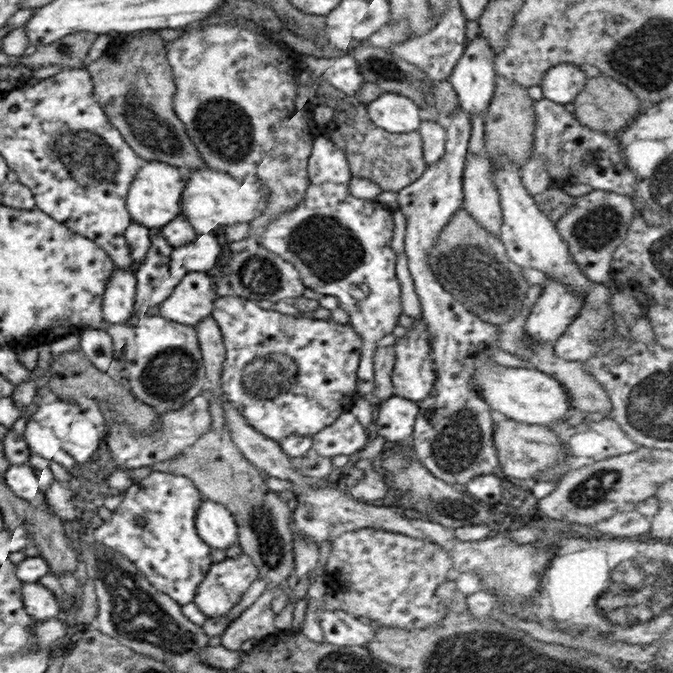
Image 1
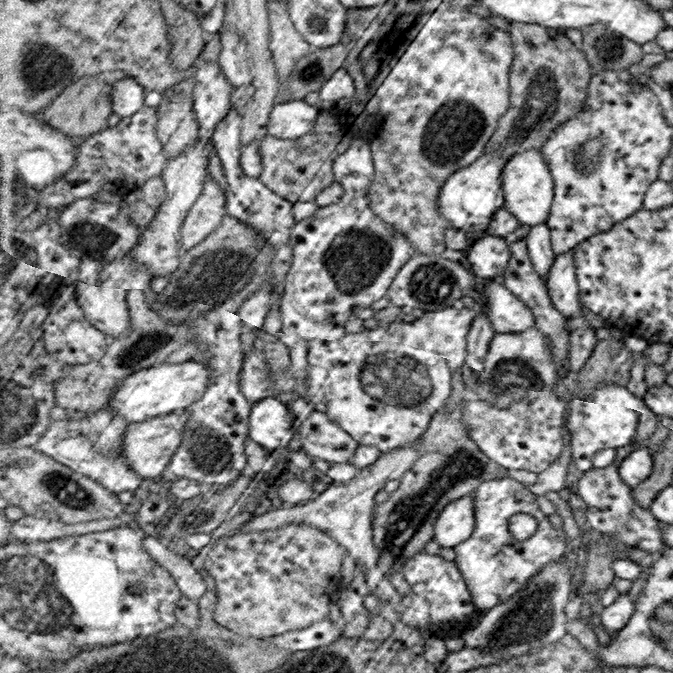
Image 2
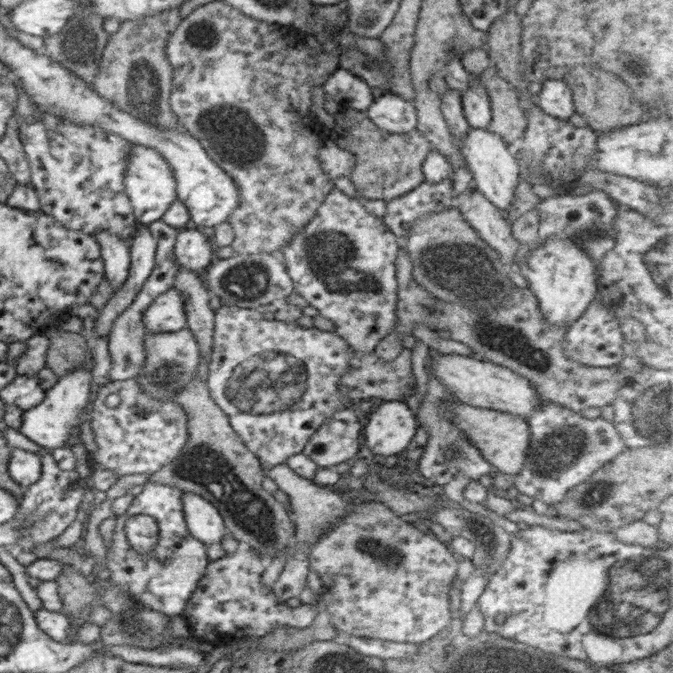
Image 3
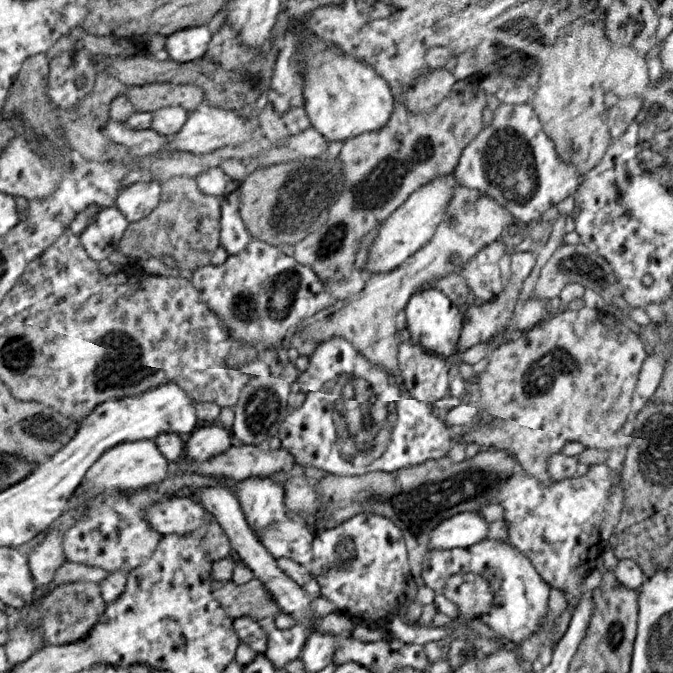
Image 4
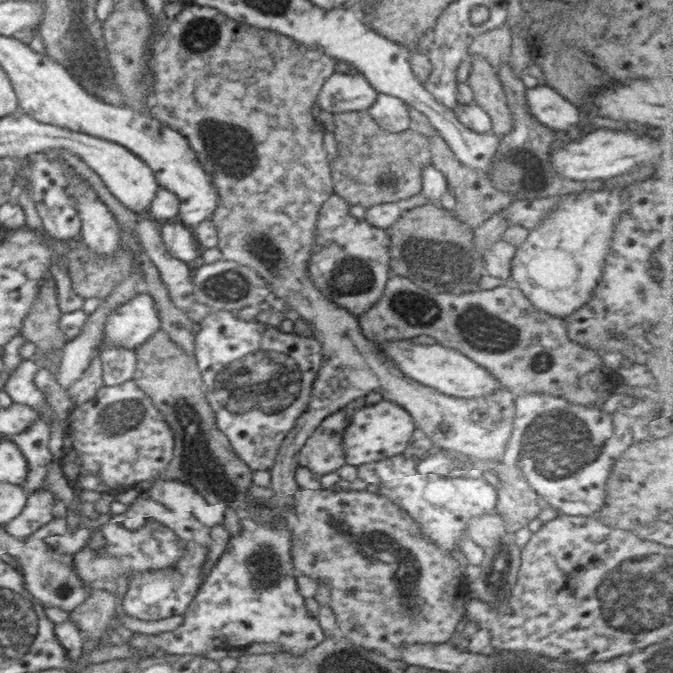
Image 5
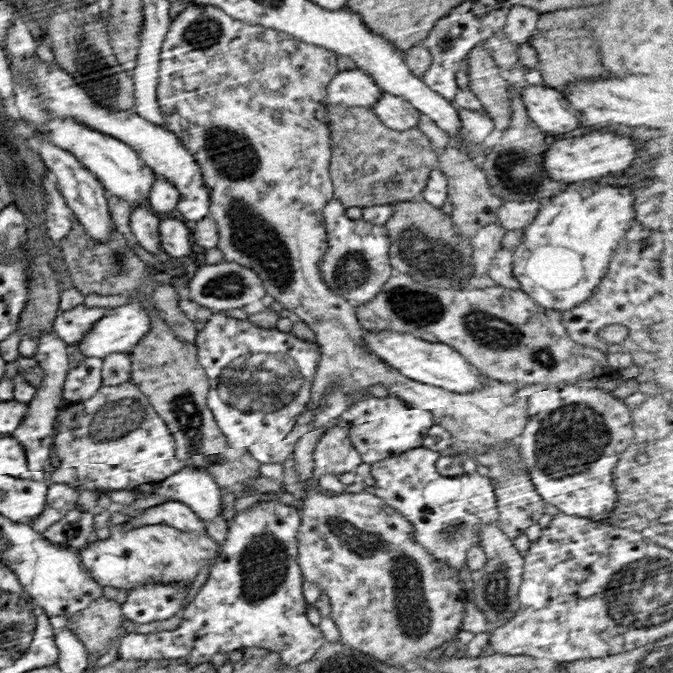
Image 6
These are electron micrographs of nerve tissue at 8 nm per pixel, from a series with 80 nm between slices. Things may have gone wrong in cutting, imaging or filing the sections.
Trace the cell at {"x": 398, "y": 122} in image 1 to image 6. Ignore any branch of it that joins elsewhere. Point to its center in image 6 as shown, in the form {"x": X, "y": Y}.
{"x": 398, "y": 114}

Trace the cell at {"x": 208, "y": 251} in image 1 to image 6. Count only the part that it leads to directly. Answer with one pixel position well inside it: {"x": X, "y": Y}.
{"x": 175, "y": 238}

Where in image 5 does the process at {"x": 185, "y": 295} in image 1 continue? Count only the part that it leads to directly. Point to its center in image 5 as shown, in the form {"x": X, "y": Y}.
{"x": 132, "y": 326}

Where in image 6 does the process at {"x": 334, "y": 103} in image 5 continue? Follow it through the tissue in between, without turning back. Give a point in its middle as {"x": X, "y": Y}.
{"x": 350, "y": 88}

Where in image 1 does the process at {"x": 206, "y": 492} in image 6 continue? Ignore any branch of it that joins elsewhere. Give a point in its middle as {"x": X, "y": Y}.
{"x": 216, "y": 526}

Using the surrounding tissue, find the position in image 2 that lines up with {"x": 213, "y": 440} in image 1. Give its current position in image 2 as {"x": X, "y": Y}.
{"x": 453, "y": 444}

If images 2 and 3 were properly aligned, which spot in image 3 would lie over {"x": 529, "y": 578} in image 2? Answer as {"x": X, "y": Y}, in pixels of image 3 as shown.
{"x": 133, "y": 581}

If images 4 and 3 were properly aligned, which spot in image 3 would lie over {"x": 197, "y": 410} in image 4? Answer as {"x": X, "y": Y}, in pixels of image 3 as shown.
{"x": 217, "y": 223}

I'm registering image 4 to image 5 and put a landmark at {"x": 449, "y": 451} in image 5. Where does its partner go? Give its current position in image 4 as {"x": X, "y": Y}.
{"x": 475, "y": 262}

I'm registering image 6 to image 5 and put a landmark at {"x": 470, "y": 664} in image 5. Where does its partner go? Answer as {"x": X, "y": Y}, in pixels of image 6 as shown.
{"x": 470, "y": 665}

